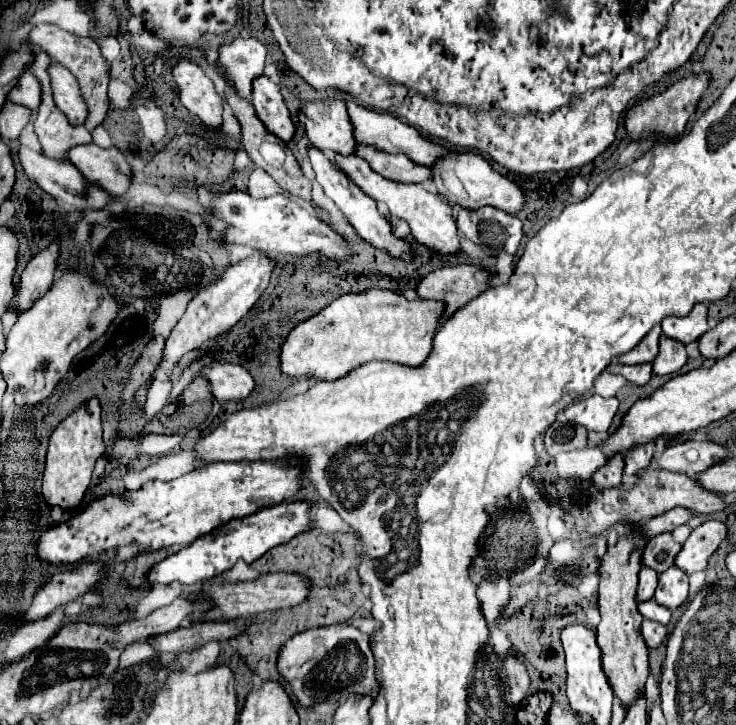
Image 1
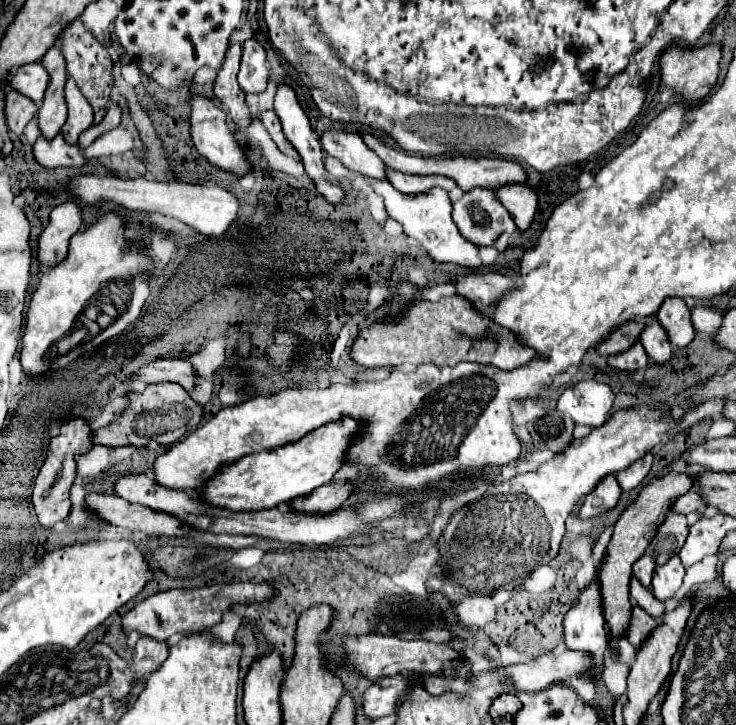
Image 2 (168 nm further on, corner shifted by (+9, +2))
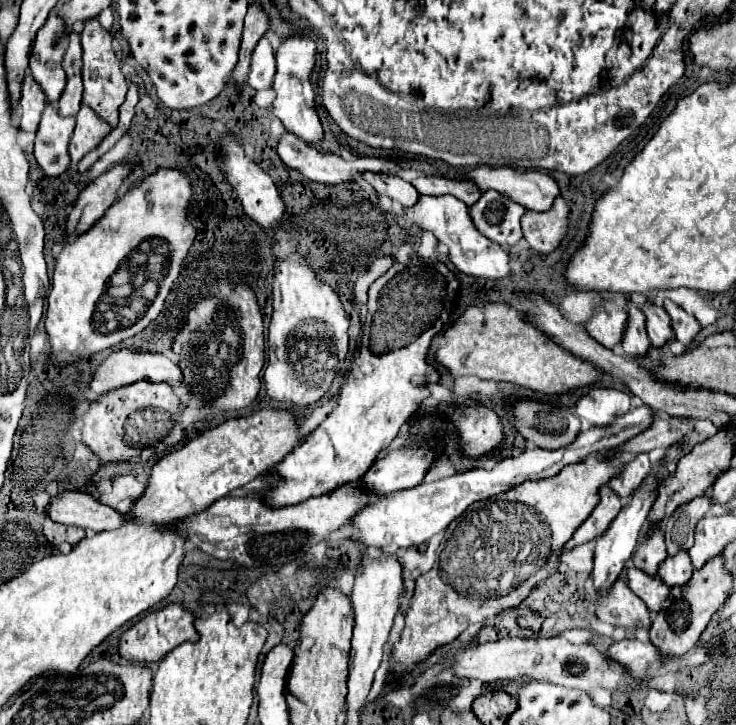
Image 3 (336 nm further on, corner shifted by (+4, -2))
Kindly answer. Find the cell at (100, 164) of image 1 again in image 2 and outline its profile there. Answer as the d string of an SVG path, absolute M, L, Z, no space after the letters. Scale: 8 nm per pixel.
M58 132L56 138L46 140L42 134L32 146L32 154L36 162L44 168L62 168L62 166L84 166L86 158L82 156L82 150L78 144L70 146L64 136Z

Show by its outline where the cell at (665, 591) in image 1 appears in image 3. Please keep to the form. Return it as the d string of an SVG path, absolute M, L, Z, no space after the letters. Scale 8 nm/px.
M681 550L681 552L677 552L677 556L667 558L667 562L661 564L661 570L657 574L669 588L685 586L685 582L689 582L691 574L693 574L693 566L691 566L687 552Z

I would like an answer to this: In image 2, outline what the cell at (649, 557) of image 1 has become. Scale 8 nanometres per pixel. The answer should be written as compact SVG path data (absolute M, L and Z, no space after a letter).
M670 512L666 522L658 528L654 540L650 542L646 554L656 560L656 564L666 564L674 554L678 554L688 536L688 520L682 514Z

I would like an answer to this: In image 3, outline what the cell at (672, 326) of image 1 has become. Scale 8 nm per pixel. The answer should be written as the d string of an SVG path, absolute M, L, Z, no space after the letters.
M665 300L663 306L665 306L667 314L671 316L671 326L673 326L675 338L677 338L683 346L689 346L689 344L693 342L693 338L699 334L701 324L697 322L695 316L687 314L681 306L677 306L677 304L671 302L671 300Z

